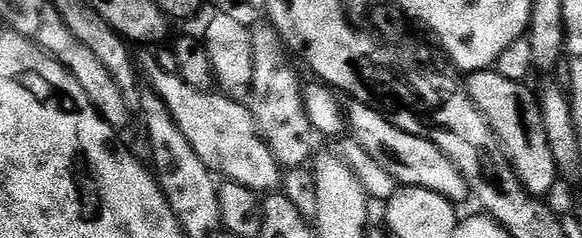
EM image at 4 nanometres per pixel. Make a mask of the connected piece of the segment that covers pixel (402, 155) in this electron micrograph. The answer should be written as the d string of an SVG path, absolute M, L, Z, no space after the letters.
M356 100L346 105L345 128L350 139L355 140L365 154L370 154L386 172L393 174L396 185L433 190L433 194L441 194L456 206L462 205L463 199L468 199L467 183L465 178L461 178L461 170L457 170L457 166L453 166L453 162L449 162L433 142L405 134L405 130L397 130L397 126L377 114L377 110Z

